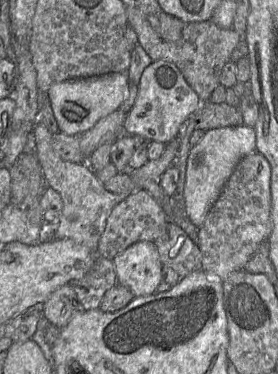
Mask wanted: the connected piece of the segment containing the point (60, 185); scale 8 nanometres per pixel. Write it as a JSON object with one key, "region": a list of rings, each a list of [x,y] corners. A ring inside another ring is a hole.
{"region":[[[37,114],[33,135],[36,144],[36,154],[38,155],[46,183],[56,190],[63,200],[59,224],[47,224],[45,225],[46,229],[50,229],[53,232],[54,238],[71,239],[89,247],[91,250],[97,251],[99,239],[112,210],[132,192],[110,193],[104,188],[96,173],[87,163],[78,164],[62,160],[52,148],[52,135],[40,121],[37,121]]]}

